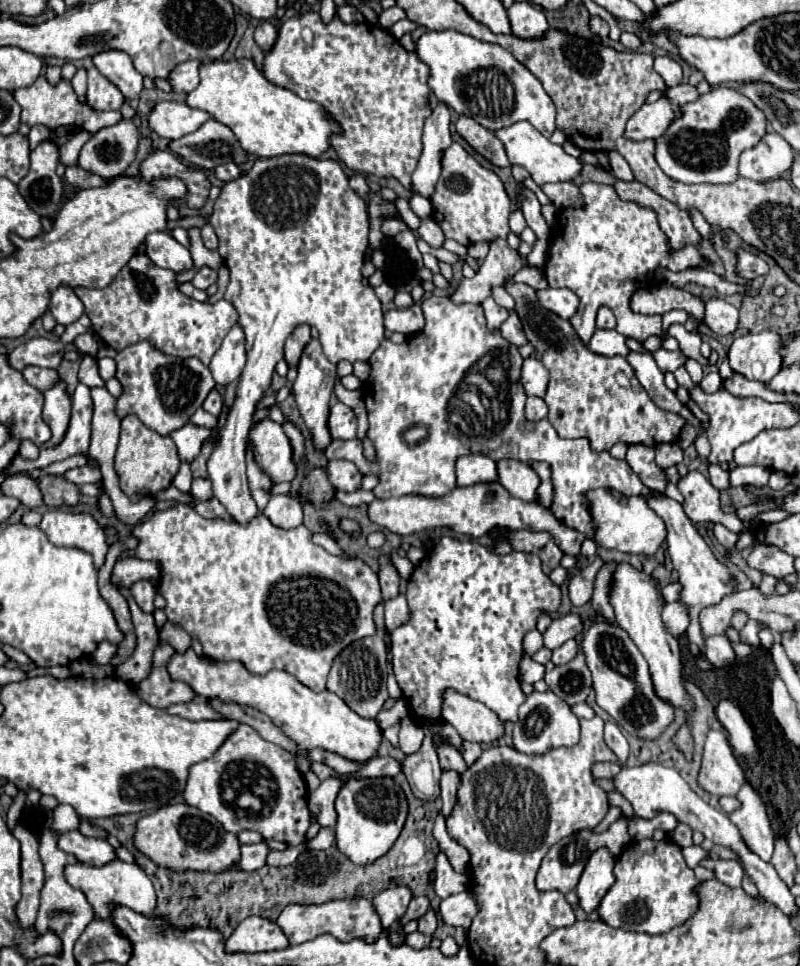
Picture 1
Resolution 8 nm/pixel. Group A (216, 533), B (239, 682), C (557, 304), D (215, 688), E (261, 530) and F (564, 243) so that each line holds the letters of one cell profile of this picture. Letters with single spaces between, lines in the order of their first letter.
A E
B D
C
F

